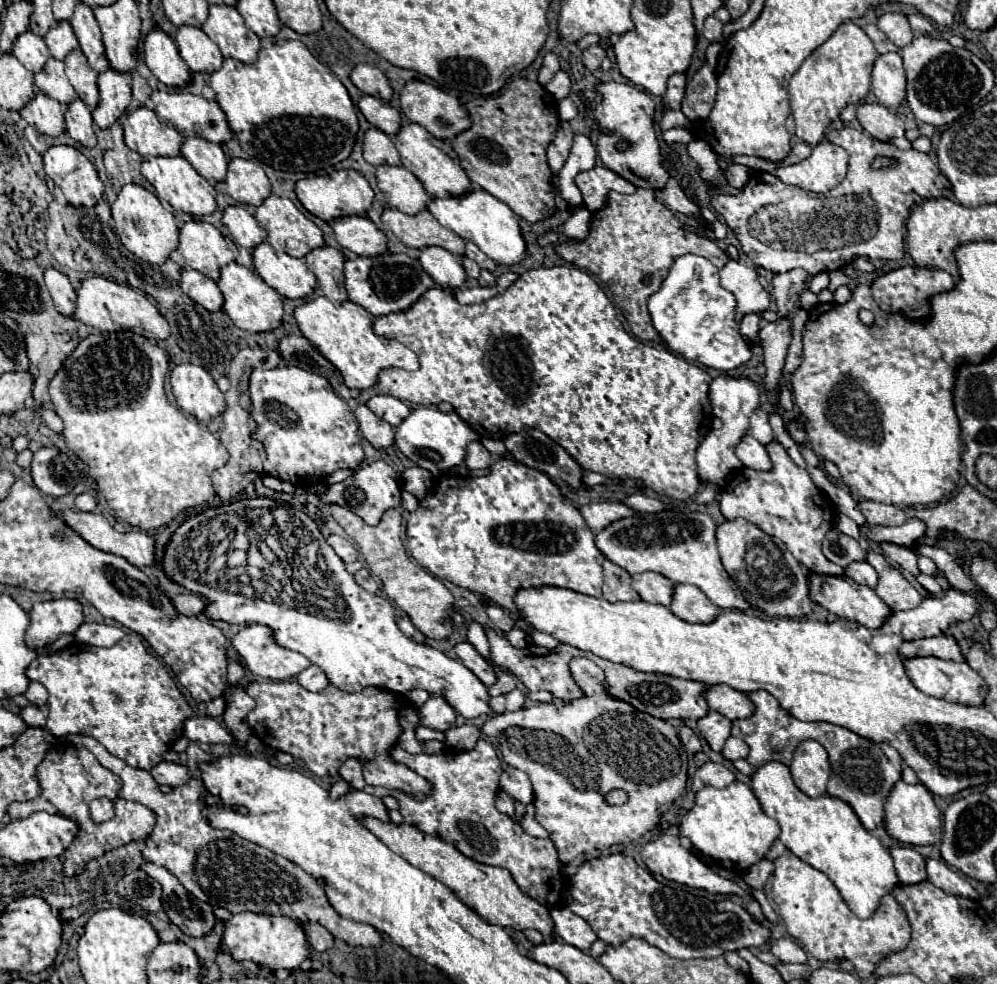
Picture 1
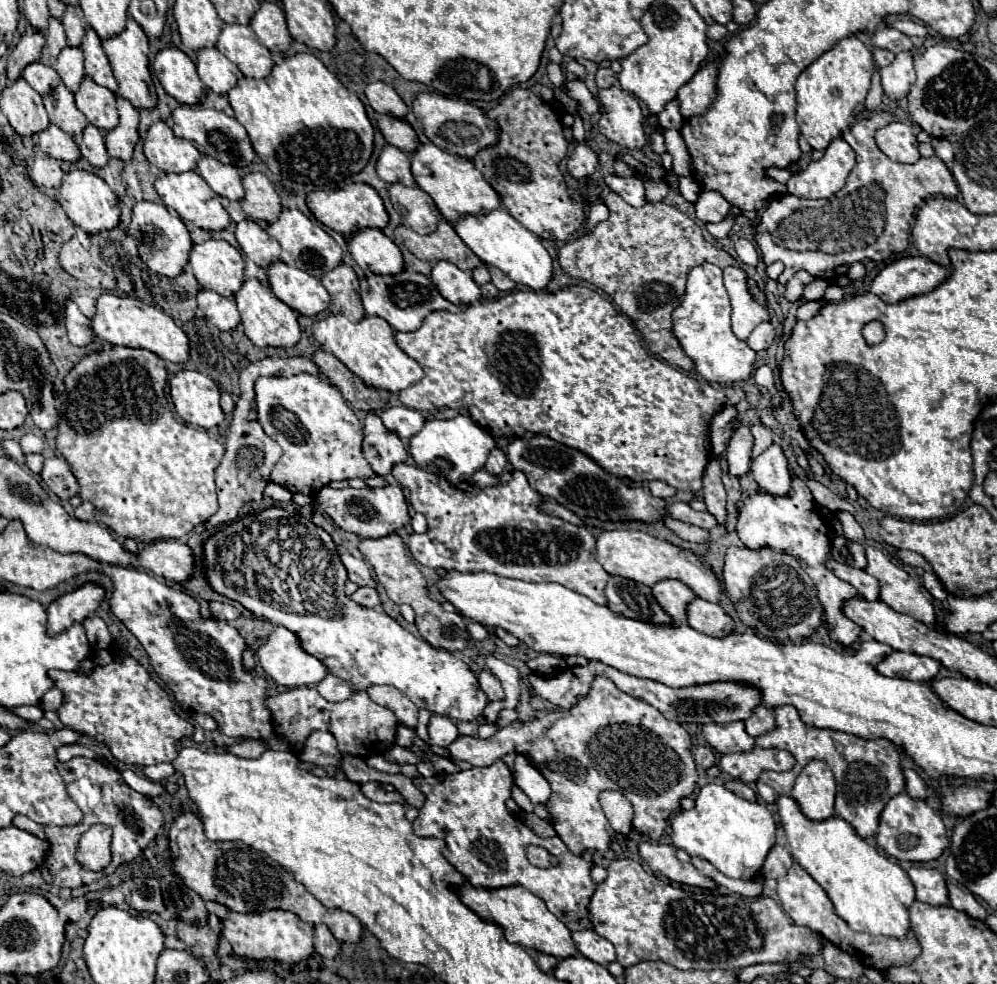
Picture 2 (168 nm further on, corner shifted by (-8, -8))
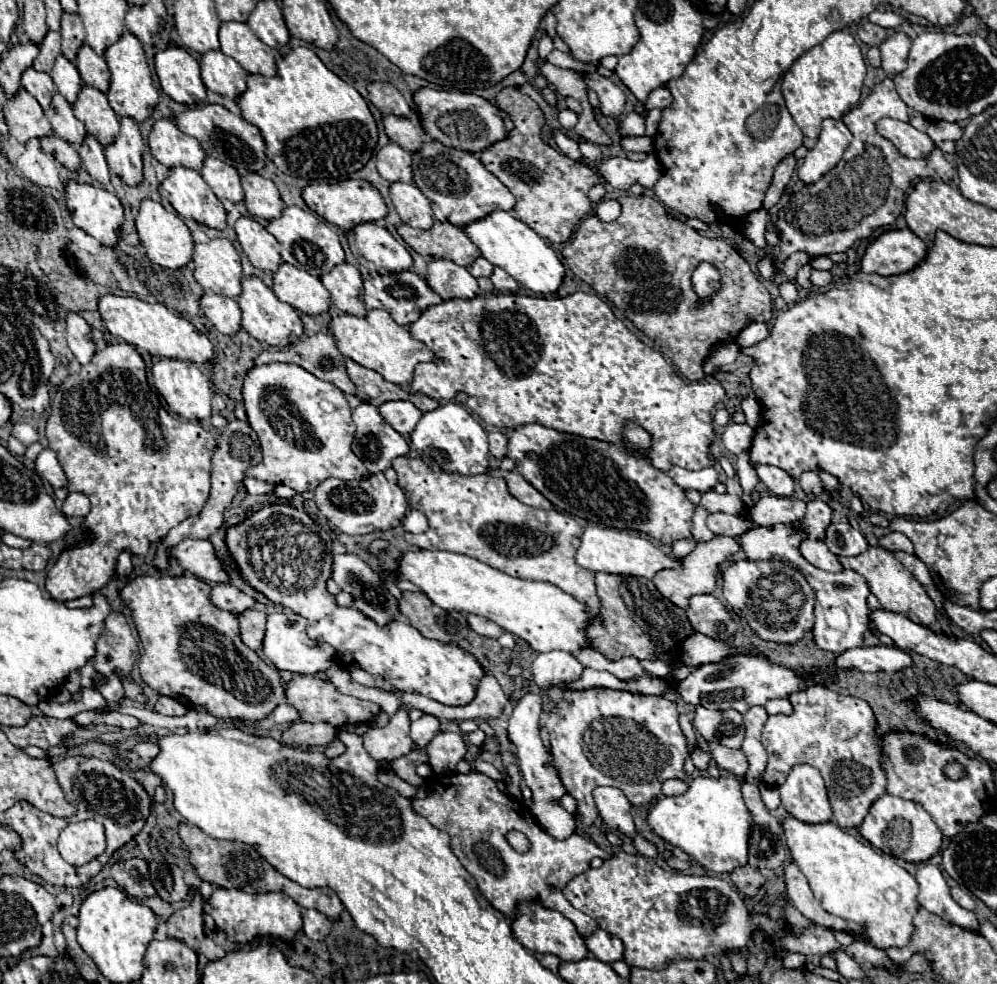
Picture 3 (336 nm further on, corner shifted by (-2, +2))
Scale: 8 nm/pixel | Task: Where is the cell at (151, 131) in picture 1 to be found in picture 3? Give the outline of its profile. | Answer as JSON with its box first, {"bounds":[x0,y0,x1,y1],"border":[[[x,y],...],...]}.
{"bounds":[148,119,206,171],"border":[[[160,119],[154,123],[148,137],[148,147],[152,155],[170,169],[188,167],[200,171],[206,157],[202,145],[194,137],[184,135],[170,119]]]}

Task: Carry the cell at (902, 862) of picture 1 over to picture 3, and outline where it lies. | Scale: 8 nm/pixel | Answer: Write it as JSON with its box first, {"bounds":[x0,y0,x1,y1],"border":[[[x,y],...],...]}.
{"bounds":[916,863,980,933],"border":[[[930,863],[922,865],[916,873],[916,881],[920,885],[918,901],[926,911],[930,911],[930,913],[934,913],[934,915],[938,915],[938,917],[946,919],[948,923],[958,925],[962,929],[970,929],[976,933],[980,931],[978,929],[980,923],[978,923],[976,915],[972,911],[962,909],[950,897],[950,887],[946,885],[946,881],[936,865],[930,865]]]}

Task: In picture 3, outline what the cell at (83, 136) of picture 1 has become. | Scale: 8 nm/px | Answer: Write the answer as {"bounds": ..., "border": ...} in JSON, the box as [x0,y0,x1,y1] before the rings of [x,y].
{"bounds":[76,135,110,185],"border":[[[86,135],[84,143],[78,145],[76,149],[78,149],[78,155],[82,159],[82,167],[90,173],[90,177],[94,181],[98,181],[100,185],[108,185],[110,183],[110,171],[108,171],[104,153],[102,153],[102,145],[92,135]]]}

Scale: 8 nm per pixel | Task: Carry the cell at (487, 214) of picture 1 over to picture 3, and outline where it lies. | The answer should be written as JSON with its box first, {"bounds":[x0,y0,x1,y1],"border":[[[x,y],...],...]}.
{"bounds":[464,211,566,295],"border":[[[494,211],[488,217],[466,225],[464,231],[470,241],[478,245],[484,259],[488,259],[496,267],[502,267],[510,277],[514,277],[522,287],[526,287],[534,295],[554,295],[560,289],[566,275],[566,267],[552,251],[552,247],[548,247],[536,231],[532,231],[512,213]]]}

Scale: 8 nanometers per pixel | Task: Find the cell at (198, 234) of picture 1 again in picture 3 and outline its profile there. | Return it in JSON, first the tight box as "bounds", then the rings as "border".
{"bounds":[192,239,242,299],"border":[[[212,239],[206,245],[196,245],[192,261],[196,265],[194,279],[200,283],[200,287],[204,291],[212,291],[212,293],[218,293],[222,297],[232,297],[232,299],[236,299],[240,295],[240,291],[242,291],[240,289],[240,281],[242,281],[240,255],[228,239]]]}

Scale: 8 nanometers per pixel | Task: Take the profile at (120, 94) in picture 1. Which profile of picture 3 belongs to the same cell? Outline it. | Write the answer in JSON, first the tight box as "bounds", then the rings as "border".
{"bounds":[104,117,144,187],"border":[[[130,117],[120,119],[118,139],[104,149],[110,171],[114,171],[130,187],[140,185],[144,181],[142,153],[144,153],[144,141],[140,137],[136,121]]]}

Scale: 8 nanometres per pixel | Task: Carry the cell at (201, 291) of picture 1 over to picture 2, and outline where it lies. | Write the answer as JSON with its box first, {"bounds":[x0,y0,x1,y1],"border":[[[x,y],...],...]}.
{"bounds":[198,289,240,331],"border":[[[202,289],[198,293],[198,307],[204,311],[206,319],[214,323],[222,331],[230,331],[240,323],[240,313],[236,309],[236,301],[232,297],[222,297],[214,291]]]}

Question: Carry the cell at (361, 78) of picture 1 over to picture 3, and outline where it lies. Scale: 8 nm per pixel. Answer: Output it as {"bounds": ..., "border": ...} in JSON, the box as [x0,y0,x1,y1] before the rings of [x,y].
{"bounds":[368,83,410,117],"border":[[[370,83],[368,85],[370,93],[370,103],[380,109],[384,115],[398,115],[398,117],[408,117],[410,115],[410,105],[404,101],[402,93],[392,85],[392,83]]]}

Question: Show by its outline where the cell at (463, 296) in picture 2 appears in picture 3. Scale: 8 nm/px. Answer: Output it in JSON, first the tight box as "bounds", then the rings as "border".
{"bounds":[428,259,478,299],"border":[[[434,259],[428,265],[428,285],[444,299],[472,299],[478,295],[478,283],[466,267],[448,259]]]}

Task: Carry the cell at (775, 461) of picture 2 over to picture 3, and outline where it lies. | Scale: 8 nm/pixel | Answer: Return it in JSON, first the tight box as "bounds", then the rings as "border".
{"bounds":[756,465,794,497],"border":[[[758,465],[756,473],[758,473],[760,481],[764,481],[766,487],[774,495],[778,495],[778,497],[792,497],[792,493],[794,493],[794,479],[786,471],[782,471],[778,467],[770,467],[770,465]]]}

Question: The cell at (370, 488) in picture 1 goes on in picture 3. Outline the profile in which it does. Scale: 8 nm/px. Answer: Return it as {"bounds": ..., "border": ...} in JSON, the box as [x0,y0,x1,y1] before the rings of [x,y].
{"bounds":[314,473,408,535],"border":[[[374,473],[362,481],[326,479],[316,487],[314,503],[320,509],[320,513],[346,535],[366,535],[372,531],[394,529],[400,525],[402,517],[408,511],[404,491],[398,485],[388,483],[384,473]]]}

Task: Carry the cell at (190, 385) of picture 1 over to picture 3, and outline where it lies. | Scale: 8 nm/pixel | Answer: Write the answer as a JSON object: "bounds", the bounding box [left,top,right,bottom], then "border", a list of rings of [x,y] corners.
{"bounds":[152,359,214,421],"border":[[[178,359],[156,361],[152,365],[152,385],[166,399],[170,413],[184,419],[198,419],[198,421],[210,419],[210,399],[214,395],[214,389],[210,379],[194,363],[178,361]]]}

